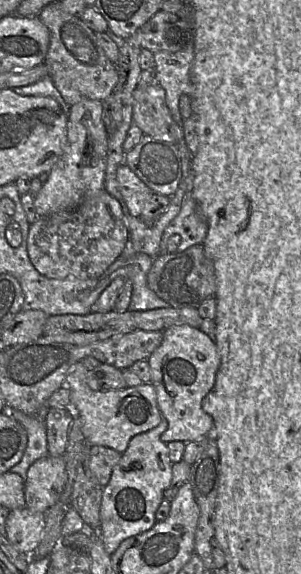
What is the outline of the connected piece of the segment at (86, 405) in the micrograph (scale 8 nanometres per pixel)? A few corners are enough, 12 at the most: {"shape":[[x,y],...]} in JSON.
{"shape":[[82,362],[68,370],[71,409],[89,445],[123,454],[161,423],[145,382],[94,391]]}

